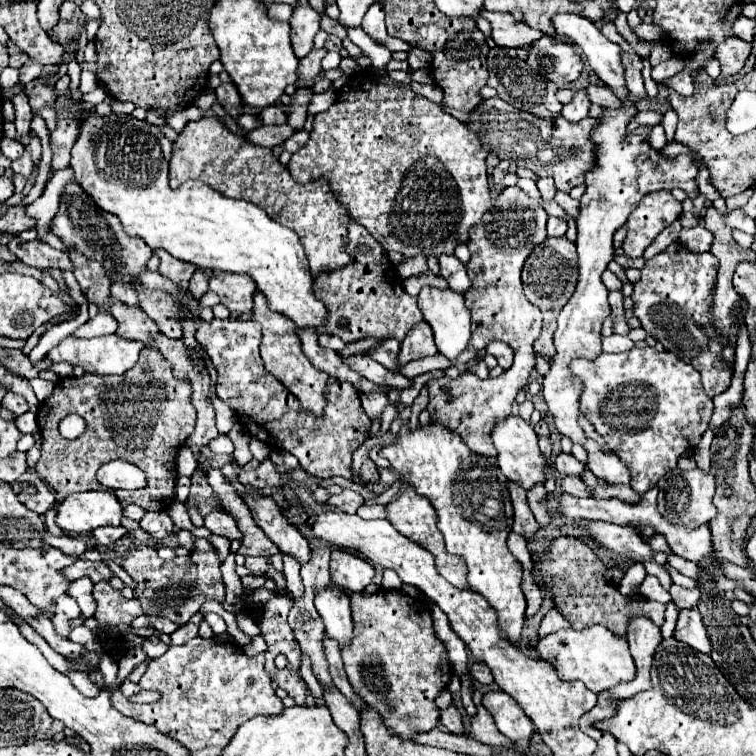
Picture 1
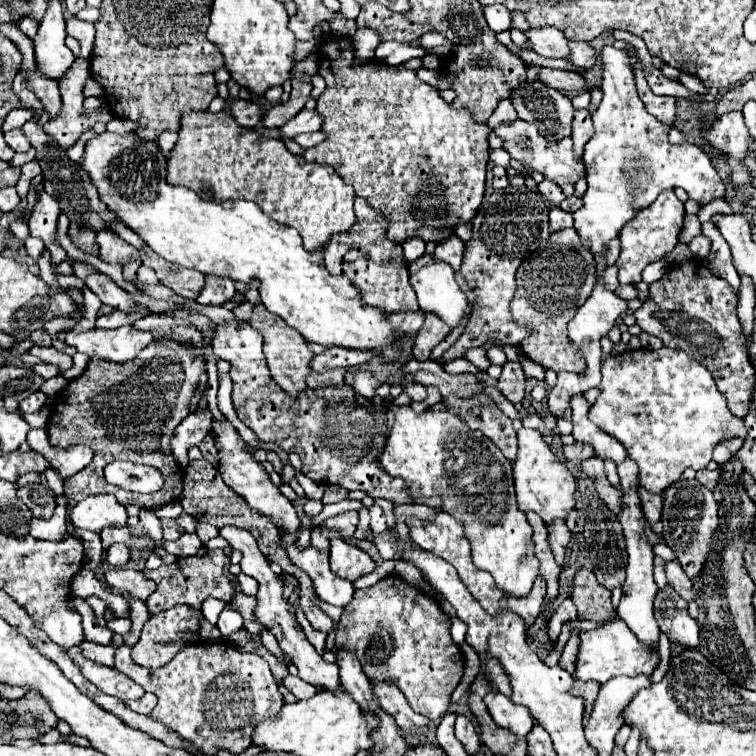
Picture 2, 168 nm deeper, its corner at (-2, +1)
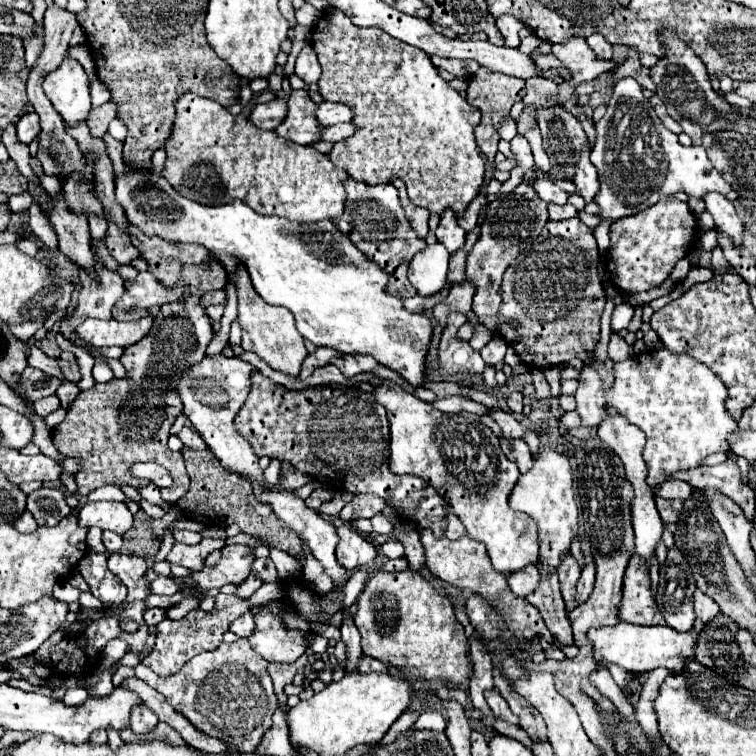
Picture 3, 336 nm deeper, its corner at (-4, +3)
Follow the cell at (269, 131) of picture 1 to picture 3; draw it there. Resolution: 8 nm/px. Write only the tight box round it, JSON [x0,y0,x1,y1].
[317,102,353,126]

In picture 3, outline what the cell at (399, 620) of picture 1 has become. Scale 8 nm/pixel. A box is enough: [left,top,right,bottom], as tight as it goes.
[355,572,469,684]

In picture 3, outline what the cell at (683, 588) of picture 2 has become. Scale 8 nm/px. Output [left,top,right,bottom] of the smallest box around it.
[695,590,719,624]

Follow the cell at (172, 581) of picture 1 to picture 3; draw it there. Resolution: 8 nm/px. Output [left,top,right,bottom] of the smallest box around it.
[175,544,255,596]

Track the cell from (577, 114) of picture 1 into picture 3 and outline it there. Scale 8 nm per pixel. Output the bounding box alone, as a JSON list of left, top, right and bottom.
[575,146,599,202]

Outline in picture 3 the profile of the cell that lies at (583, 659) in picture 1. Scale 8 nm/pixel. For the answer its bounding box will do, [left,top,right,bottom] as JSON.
[589,622,697,674]

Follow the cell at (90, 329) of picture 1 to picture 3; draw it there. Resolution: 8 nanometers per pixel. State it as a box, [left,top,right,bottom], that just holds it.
[117,272,185,310]

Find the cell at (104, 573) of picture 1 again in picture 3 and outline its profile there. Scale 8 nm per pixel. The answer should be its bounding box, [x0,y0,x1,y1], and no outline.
[151,576,179,594]

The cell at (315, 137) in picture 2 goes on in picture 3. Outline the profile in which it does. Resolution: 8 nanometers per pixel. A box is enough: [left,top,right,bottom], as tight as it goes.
[321,122,357,142]

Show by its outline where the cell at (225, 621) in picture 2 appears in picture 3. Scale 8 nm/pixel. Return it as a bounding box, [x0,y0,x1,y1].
[229,610,255,638]

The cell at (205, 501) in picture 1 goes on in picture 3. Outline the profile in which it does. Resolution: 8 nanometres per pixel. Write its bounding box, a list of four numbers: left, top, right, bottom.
[177,446,305,560]

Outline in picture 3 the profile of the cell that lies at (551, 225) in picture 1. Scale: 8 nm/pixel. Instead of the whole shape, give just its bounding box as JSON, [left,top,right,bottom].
[547,204,577,220]

